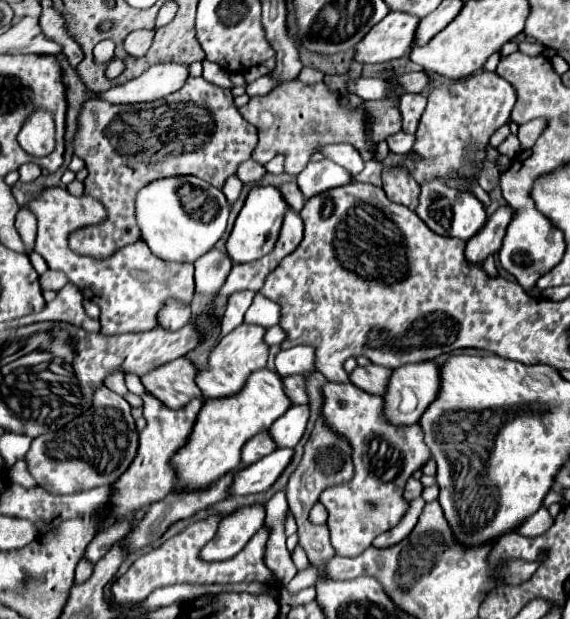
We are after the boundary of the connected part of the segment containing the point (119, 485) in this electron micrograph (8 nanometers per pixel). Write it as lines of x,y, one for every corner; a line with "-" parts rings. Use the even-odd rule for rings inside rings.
143,393
143,417
147,419
147,427
139,433
139,451
135,461
131,463
131,467
125,471
125,475
121,475
121,479
115,483
115,495
113,495
113,513
115,515
123,515
127,517
131,511
135,511
137,507
145,507
151,505
153,501
165,499
169,495
169,491
173,489
175,483
175,473
169,465
171,455
183,447
185,439
189,437
195,417
203,405
203,401
189,401
185,407
181,409
171,409
165,403
161,403
159,399
155,399
151,393

